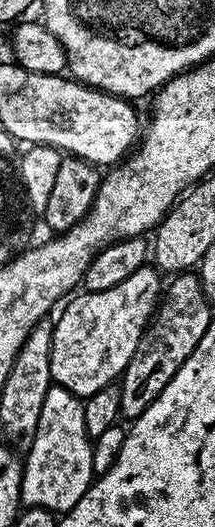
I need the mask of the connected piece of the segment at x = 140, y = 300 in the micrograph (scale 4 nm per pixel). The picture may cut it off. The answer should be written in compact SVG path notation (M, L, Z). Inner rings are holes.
M147 264L132 272L128 280L116 284L116 288L95 294L82 292L74 296L79 298L71 297L65 303L66 311L54 322L52 340L52 376L57 385L85 400L121 379L127 364L138 353L142 333L158 309L164 293L161 277L153 265Z

